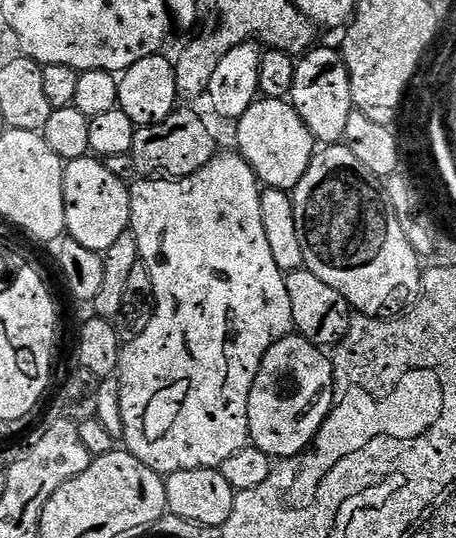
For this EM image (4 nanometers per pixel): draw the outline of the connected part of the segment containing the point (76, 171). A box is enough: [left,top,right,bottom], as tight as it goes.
[62,156,130,250]

